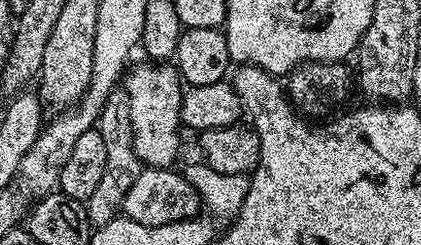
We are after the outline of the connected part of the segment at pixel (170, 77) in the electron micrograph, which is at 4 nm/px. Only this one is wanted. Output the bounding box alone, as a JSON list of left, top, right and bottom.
[124,61,184,169]

